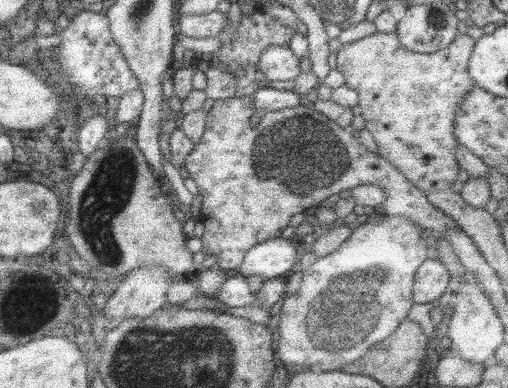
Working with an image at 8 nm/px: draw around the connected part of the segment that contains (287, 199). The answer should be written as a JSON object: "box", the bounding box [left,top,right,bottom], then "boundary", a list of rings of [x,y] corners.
{"box":[182,95,456,274],"boundary":[[[248,95],[214,100],[210,111],[205,114],[202,136],[190,154],[186,155],[182,168],[194,181],[200,194],[198,219],[204,226],[200,251],[204,255],[216,256],[215,266],[229,274],[235,272],[243,254],[251,246],[278,237],[291,216],[300,214],[310,206],[321,206],[332,194],[364,184],[373,184],[383,190],[383,215],[402,216],[416,226],[440,233],[441,236],[448,229],[456,227],[441,210],[426,200],[422,190],[410,184],[410,180],[406,180],[392,164],[377,153],[366,151],[352,137],[349,129],[342,129],[309,104],[257,114]]]}

